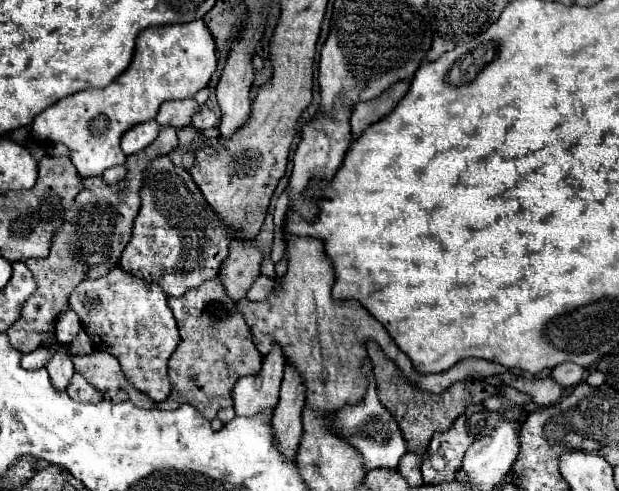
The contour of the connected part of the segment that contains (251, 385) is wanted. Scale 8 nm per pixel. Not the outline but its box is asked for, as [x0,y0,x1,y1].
[233,343,285,417]

